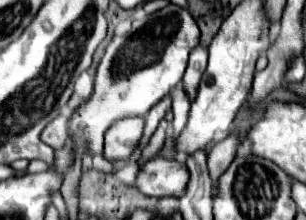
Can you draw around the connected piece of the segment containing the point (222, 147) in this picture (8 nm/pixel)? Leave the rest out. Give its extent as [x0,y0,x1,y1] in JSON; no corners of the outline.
[208,132,240,198]

